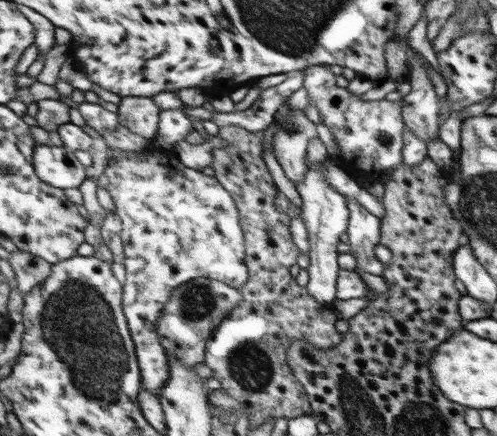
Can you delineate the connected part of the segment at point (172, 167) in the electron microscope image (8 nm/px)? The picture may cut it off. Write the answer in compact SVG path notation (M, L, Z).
M174 150L136 152L136 155L114 157L114 161L109 161L105 173L98 177L97 182L114 199L116 214L122 220L121 240L126 255L124 310L142 370L142 387L160 398L170 381L171 372L167 350L158 334L159 319L163 317L175 289L199 277L225 282L236 289L249 281L246 237L240 221L240 211L237 210L233 196L215 176L207 176L201 170L185 166Z

